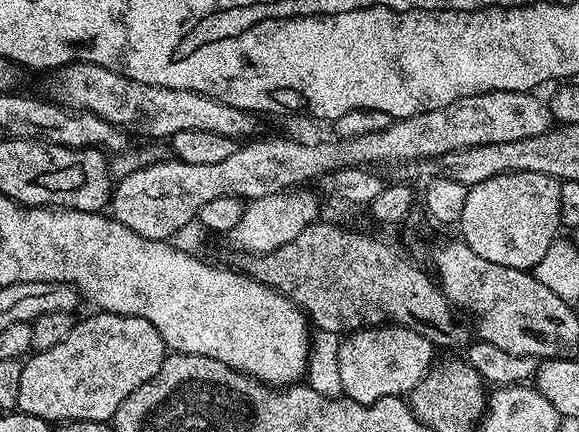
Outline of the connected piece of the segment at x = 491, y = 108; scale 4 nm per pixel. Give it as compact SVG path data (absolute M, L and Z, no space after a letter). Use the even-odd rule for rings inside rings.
M493 90L487 94L473 94L467 98L456 100L452 104L448 104L444 108L436 108L432 112L424 112L416 116L408 116L391 121L390 126L386 126L383 130L370 130L367 134L354 134L351 138L338 138L335 142L297 142L294 138L262 138L259 142L247 141L247 146L239 145L233 152L232 156L224 156L224 160L219 160L216 164L188 164L187 162L179 162L177 160L169 160L170 162L154 162L151 166L141 165L137 170L133 170L131 174L123 174L117 179L116 185L112 190L112 217L120 224L124 224L128 228L132 228L132 232L136 232L140 236L144 236L148 240L156 240L157 242L165 242L173 239L173 234L177 230L182 230L190 221L197 219L199 212L206 204L212 200L219 199L224 196L238 197L243 200L253 200L256 198L267 198L270 194L279 194L281 190L289 190L291 188L301 187L303 184L310 184L310 181L321 179L323 174L333 174L335 170L340 170L344 166L366 166L374 164L370 162L394 162L393 164L405 164L407 162L416 162L419 158L435 158L444 152L456 152L460 148L472 148L480 144L508 144L508 140L524 140L528 136L540 136L545 130L551 129L555 125L555 117L551 113L551 107L541 102L540 99L534 98L533 93L521 90L520 92L504 92L503 90Z

